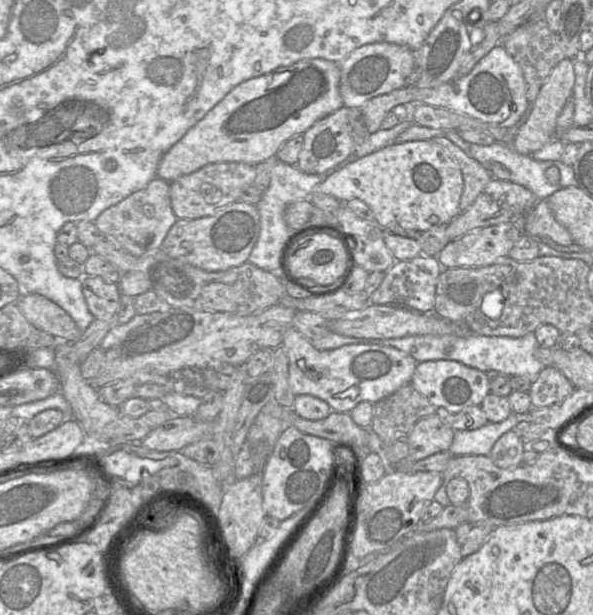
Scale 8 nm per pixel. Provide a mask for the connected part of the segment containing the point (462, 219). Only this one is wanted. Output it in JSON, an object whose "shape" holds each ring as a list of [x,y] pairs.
{"shape":[[[492,178],[477,199],[465,211],[460,212],[446,224],[446,235],[452,241],[476,229],[501,223],[512,223],[519,217],[525,217],[538,200],[533,192],[522,185]]]}

